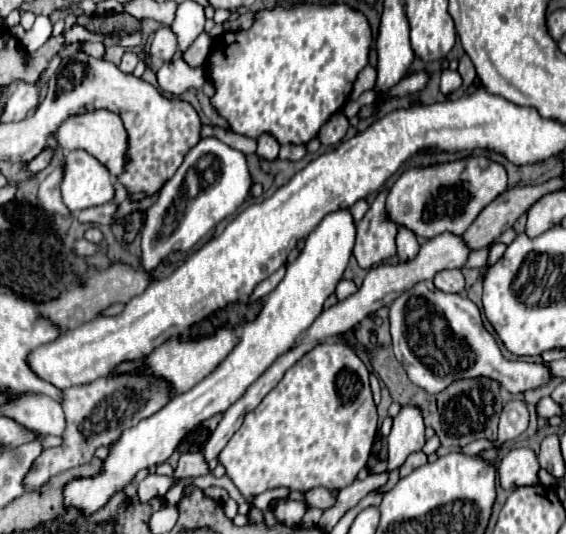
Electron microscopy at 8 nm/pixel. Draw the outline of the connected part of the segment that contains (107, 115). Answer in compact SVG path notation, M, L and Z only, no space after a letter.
M91 110L91 112L73 114L67 120L63 120L51 136L57 140L57 144L65 152L77 150L77 148L87 150L91 156L95 156L111 172L111 176L121 174L121 170L127 162L125 160L125 148L127 148L125 128L121 126L121 118L117 118L117 114L113 114L111 110Z

